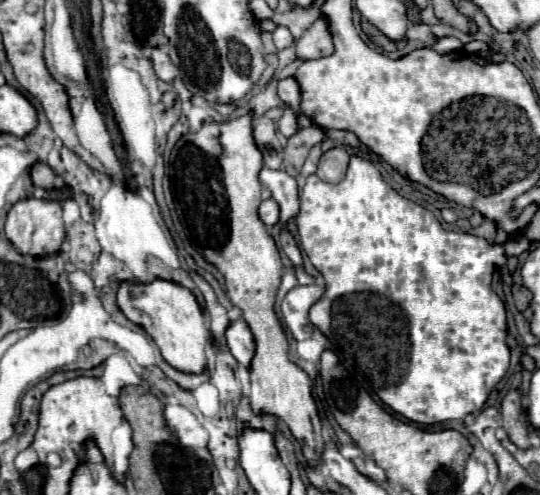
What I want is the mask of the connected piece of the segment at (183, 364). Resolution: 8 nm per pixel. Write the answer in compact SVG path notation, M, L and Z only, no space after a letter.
M154 280L152 284L122 282L118 290L118 306L128 320L142 326L162 352L162 358L184 374L202 374L206 368L206 344L212 342L212 334L206 328L206 320L194 294L174 282Z

